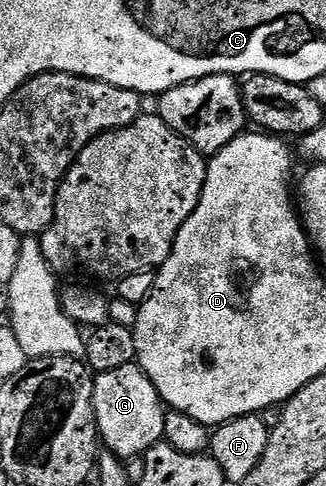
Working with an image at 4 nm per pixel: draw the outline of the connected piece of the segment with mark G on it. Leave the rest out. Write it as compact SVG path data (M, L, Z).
M137 363L117 367L94 377L94 414L101 444L115 457L129 459L145 455L164 438L164 408L152 379Z

